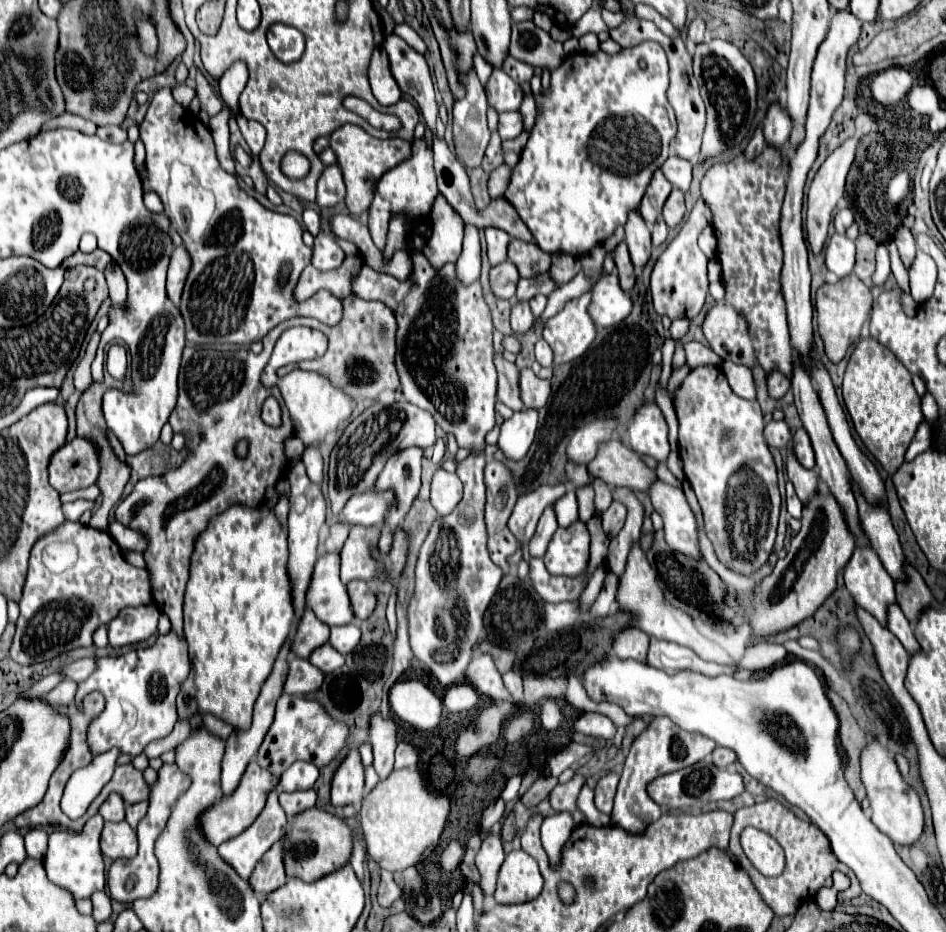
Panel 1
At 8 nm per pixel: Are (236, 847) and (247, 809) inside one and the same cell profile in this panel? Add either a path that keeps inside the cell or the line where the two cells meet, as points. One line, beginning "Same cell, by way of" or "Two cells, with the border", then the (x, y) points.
Two cells, with the border (217, 847), (247, 830), (257, 819), (261, 810), (263, 810), (267, 794), (271, 790), (277, 789)

